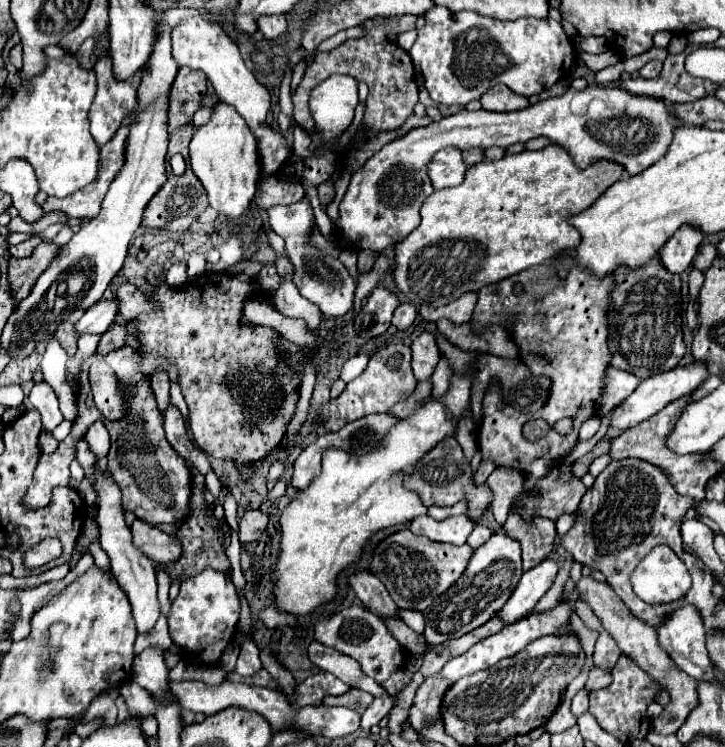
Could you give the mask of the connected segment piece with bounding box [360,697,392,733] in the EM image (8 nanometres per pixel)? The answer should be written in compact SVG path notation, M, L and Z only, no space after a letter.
M380 697L380 699L374 699L374 703L364 711L362 715L362 721L360 721L360 729L362 731L370 731L372 725L378 725L380 719L392 709L392 699L388 697Z

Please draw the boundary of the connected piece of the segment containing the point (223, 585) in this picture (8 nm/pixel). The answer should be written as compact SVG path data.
M204 569L204 573L188 577L180 585L180 593L174 599L168 617L168 629L172 639L186 653L192 653L206 665L216 665L222 651L232 643L238 615L240 615L240 601L230 577L224 573L216 573L214 569Z

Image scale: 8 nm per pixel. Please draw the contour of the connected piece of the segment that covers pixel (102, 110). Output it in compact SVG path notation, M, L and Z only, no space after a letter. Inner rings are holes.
M106 49L98 55L94 73L96 73L98 87L96 87L96 97L92 101L92 107L90 107L90 133L98 145L106 145L108 139L112 139L114 133L120 129L124 119L138 107L138 87L142 81L142 69L134 73L128 81L116 81L116 77L112 77L112 59L108 57L108 49Z

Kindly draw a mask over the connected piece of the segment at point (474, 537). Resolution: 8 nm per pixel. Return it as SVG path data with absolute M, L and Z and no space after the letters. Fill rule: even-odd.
M474 525L474 531L470 533L468 543L470 543L474 549L478 549L478 547L484 545L490 537L492 537L492 533L490 533L488 527L484 527L484 525Z

